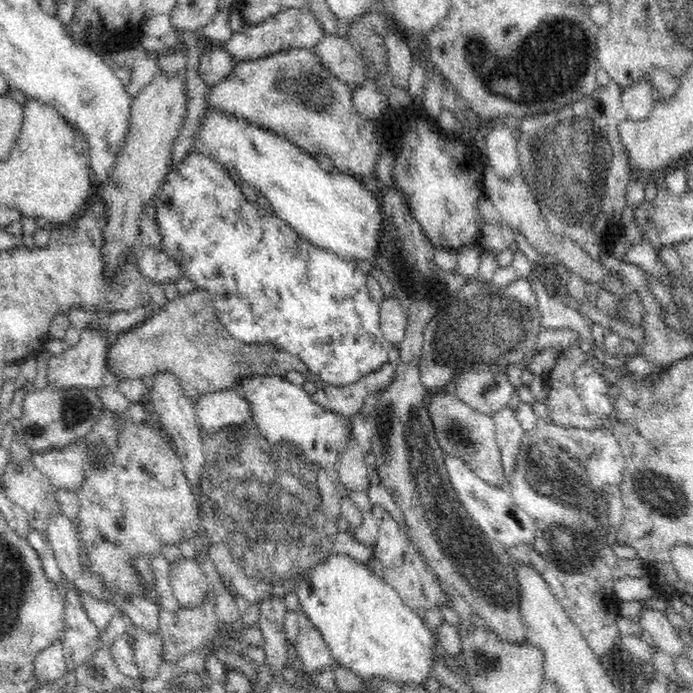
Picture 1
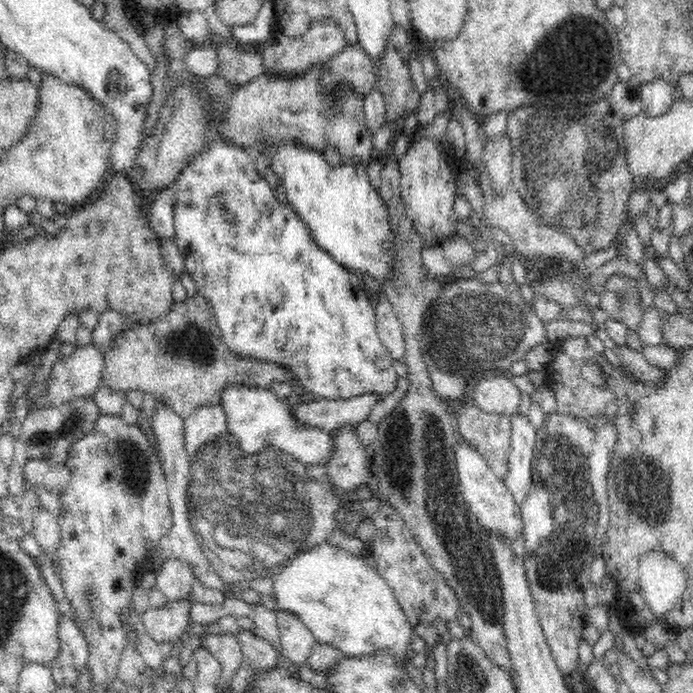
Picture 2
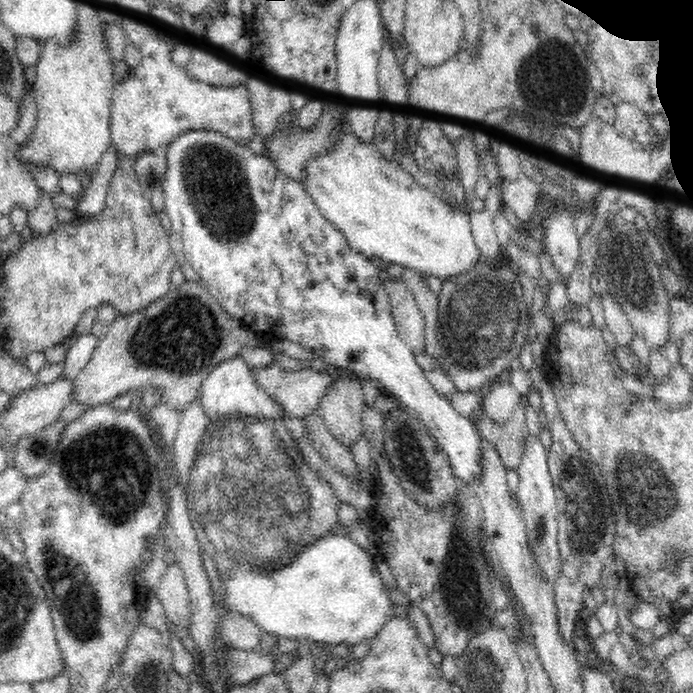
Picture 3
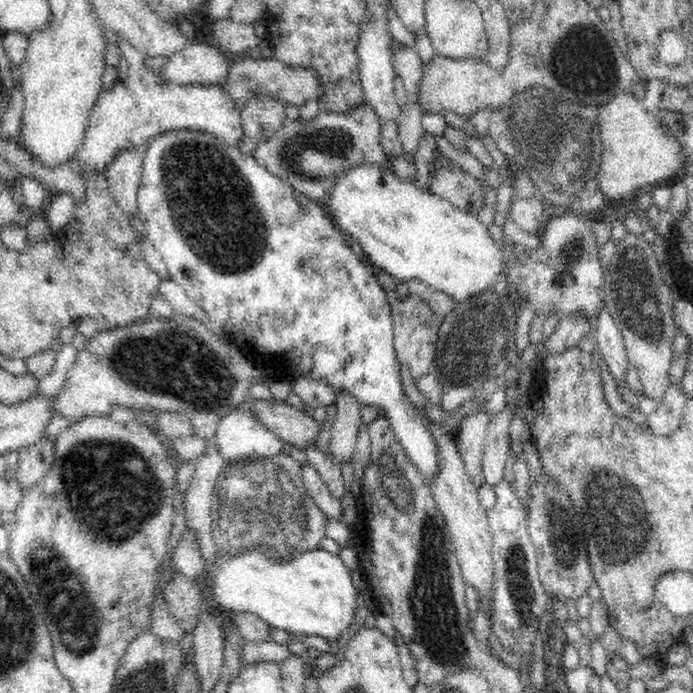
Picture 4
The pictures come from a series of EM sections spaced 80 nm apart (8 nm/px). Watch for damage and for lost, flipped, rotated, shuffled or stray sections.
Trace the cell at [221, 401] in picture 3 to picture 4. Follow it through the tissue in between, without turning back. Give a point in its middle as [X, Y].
[242, 436]

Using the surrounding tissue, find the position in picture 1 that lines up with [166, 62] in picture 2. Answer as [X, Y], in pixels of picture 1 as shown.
[131, 72]

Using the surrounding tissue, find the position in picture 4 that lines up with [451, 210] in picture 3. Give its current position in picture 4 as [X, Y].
[466, 224]

